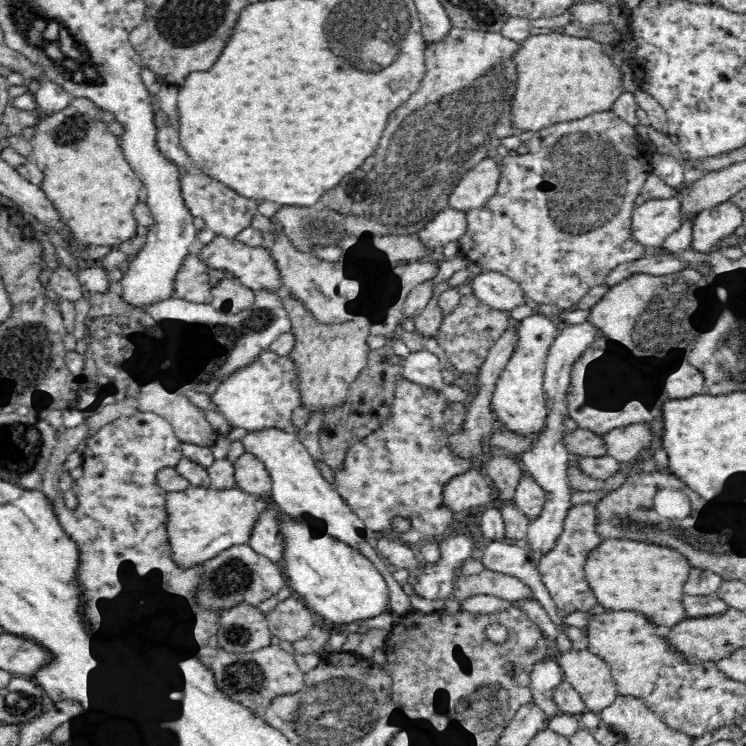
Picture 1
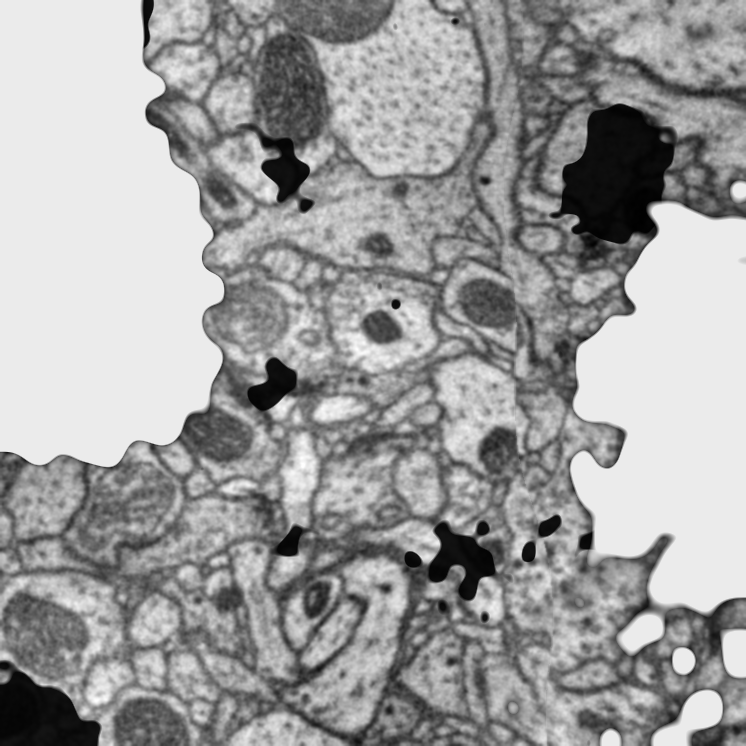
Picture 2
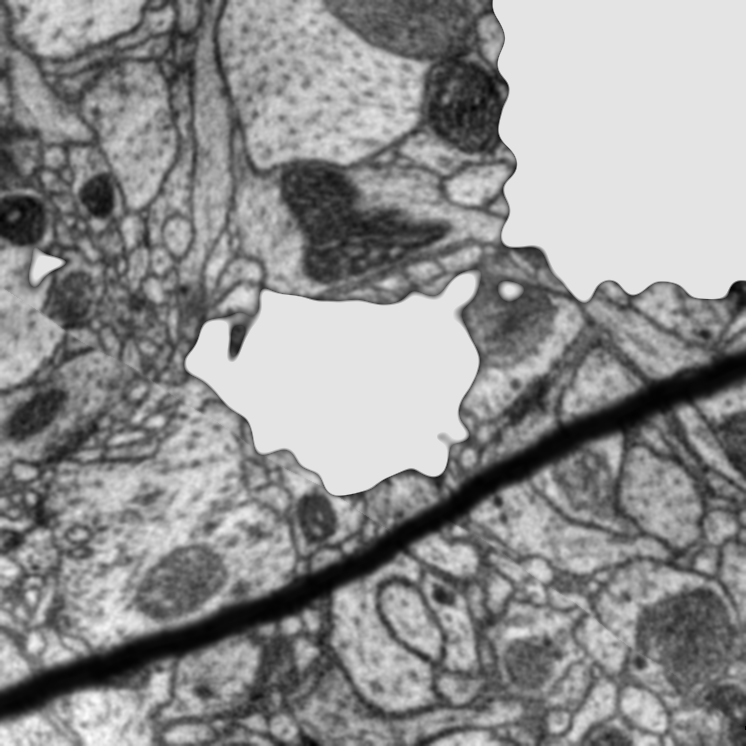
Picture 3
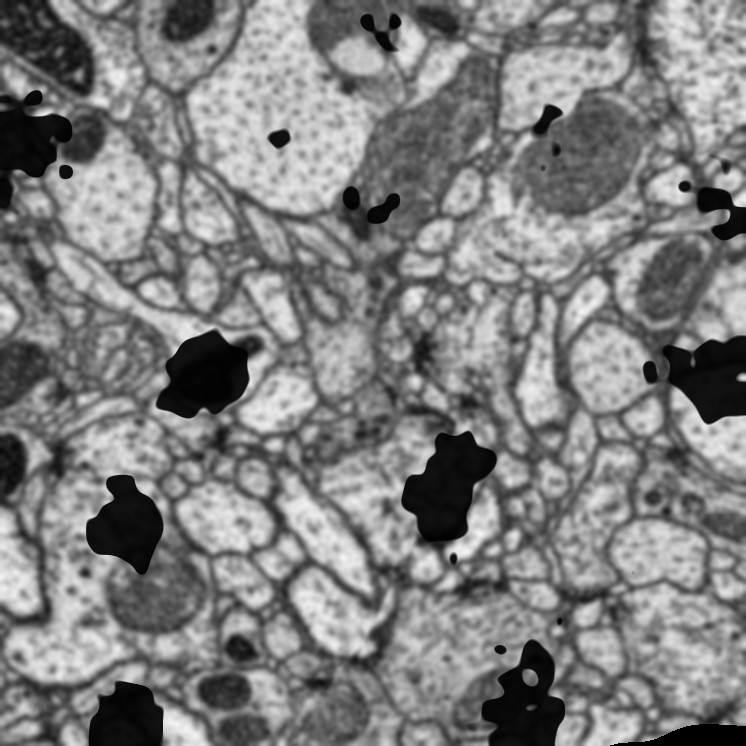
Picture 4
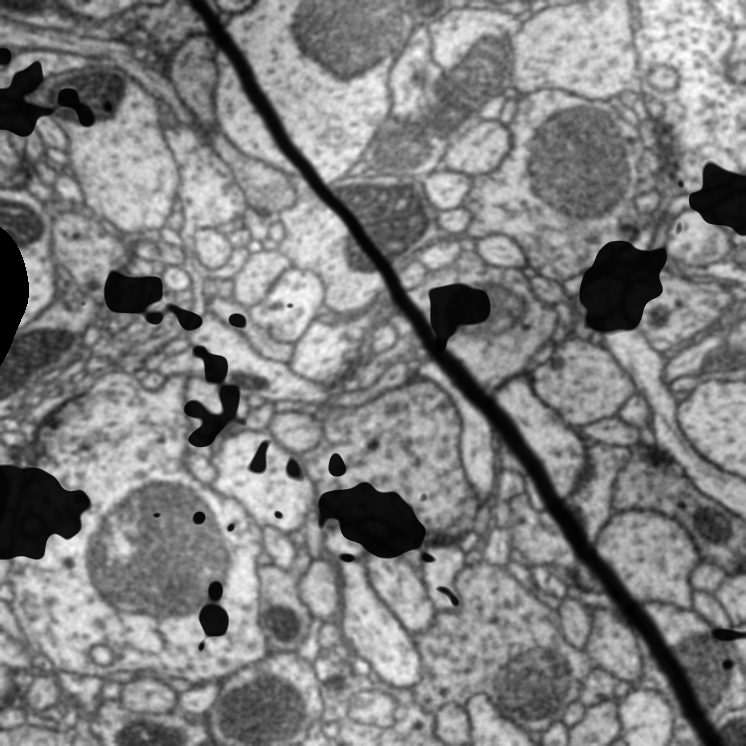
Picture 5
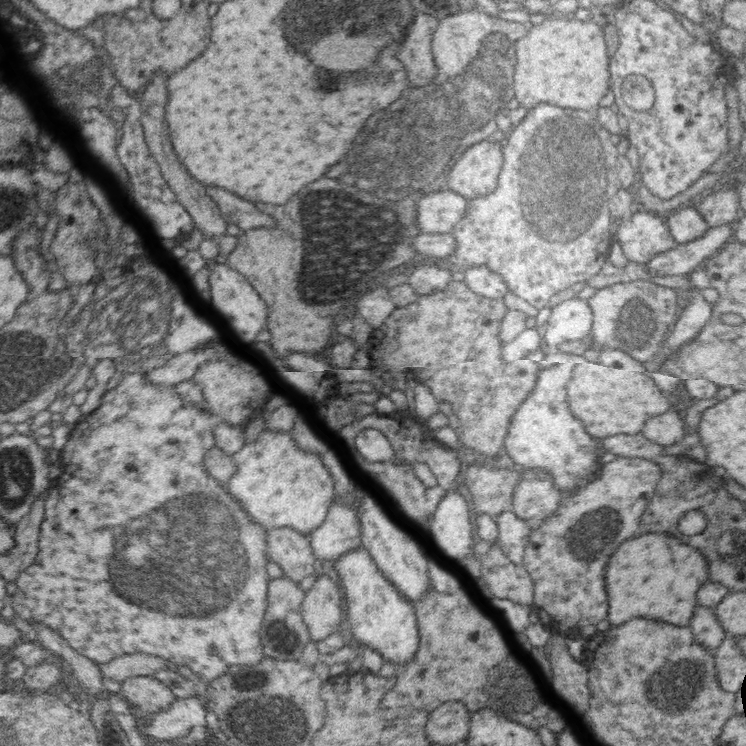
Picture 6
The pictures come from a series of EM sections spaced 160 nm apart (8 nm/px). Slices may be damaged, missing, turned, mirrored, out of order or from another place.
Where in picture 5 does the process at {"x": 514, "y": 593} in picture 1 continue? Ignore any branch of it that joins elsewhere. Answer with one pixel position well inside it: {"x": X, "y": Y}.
{"x": 542, "y": 536}

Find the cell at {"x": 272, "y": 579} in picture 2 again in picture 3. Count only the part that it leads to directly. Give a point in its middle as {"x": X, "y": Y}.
{"x": 459, "y": 560}

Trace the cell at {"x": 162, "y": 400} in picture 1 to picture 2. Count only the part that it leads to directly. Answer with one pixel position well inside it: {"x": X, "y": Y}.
{"x": 545, "y": 410}

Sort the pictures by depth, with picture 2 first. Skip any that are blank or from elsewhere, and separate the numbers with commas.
2, 3, 5, 6, 4, 1

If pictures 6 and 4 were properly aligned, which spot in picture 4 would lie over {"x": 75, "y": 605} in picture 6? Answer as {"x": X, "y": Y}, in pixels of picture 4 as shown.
{"x": 63, "y": 637}

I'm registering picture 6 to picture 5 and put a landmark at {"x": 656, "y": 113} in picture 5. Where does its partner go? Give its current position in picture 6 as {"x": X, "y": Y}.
{"x": 627, "y": 124}

